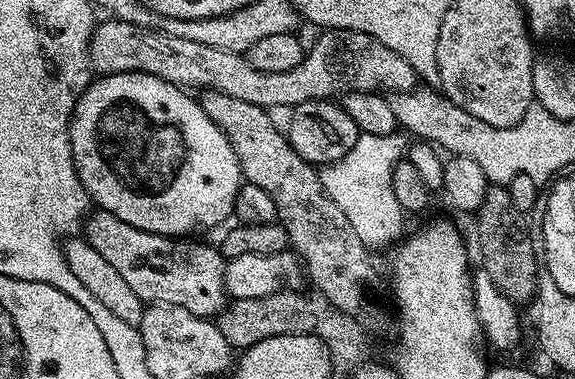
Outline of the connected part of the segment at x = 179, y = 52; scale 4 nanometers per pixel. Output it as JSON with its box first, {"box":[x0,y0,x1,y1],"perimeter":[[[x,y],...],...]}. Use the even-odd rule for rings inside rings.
{"box":[87,17,417,109],"perimeter":[[[110,17],[104,20],[104,23],[103,20],[96,22],[91,43],[87,46],[91,71],[100,76],[144,71],[184,89],[199,87],[229,93],[229,97],[241,97],[241,101],[249,101],[249,105],[268,109],[294,109],[314,99],[331,101],[354,91],[398,93],[417,87],[413,65],[409,65],[401,53],[393,53],[389,45],[381,45],[381,41],[357,29],[324,30],[320,34],[323,36],[312,47],[310,44],[301,65],[286,73],[261,73],[259,69],[253,69],[243,55],[200,45],[198,41],[169,37],[163,31],[143,27],[140,23]]]}

